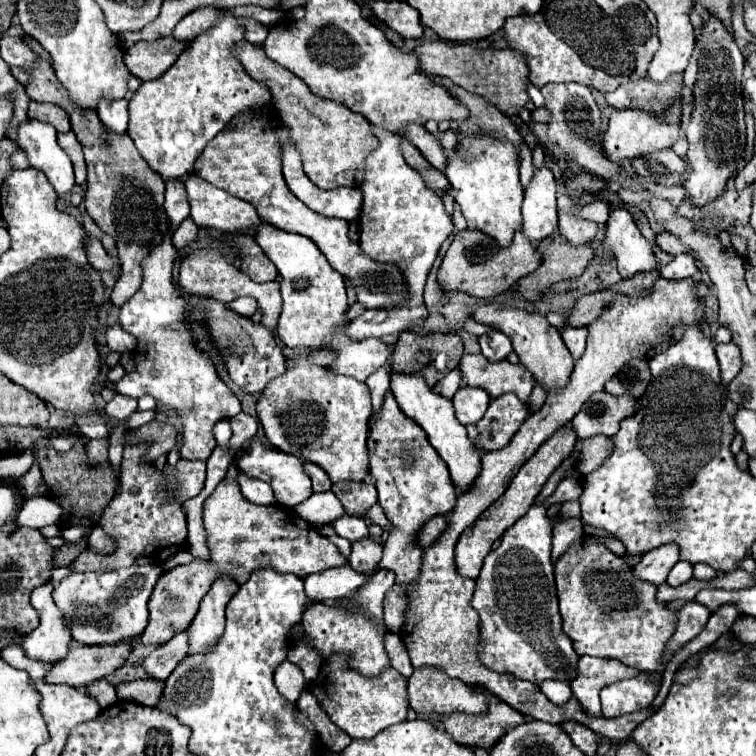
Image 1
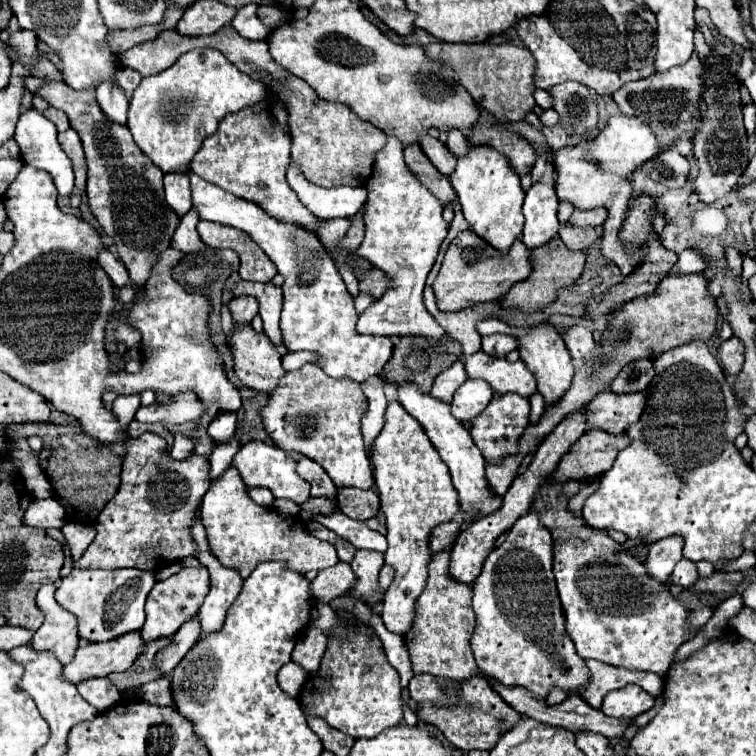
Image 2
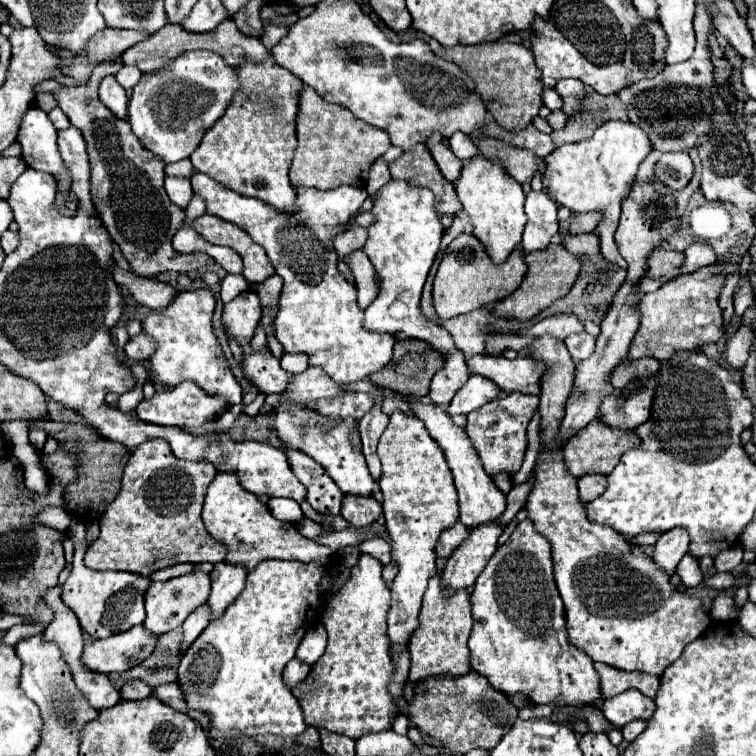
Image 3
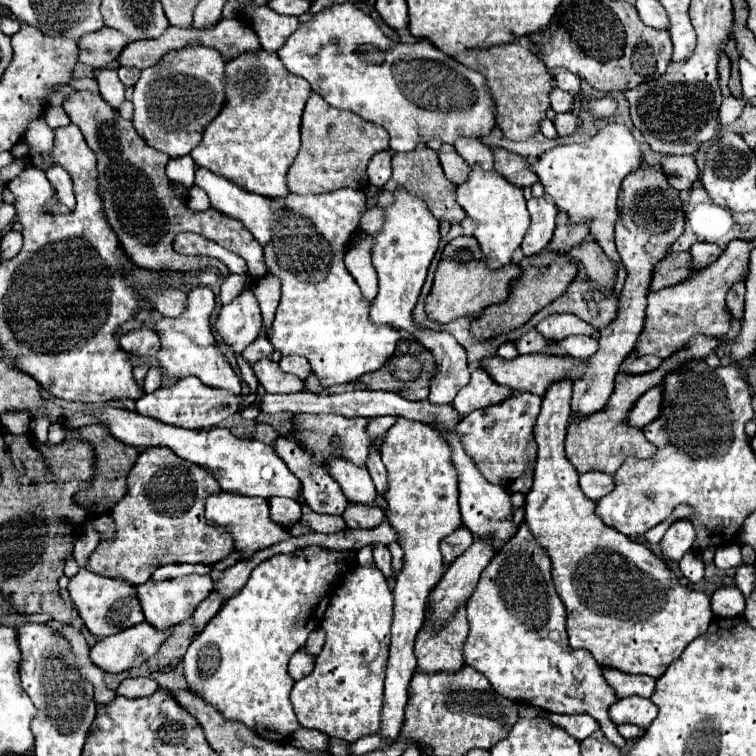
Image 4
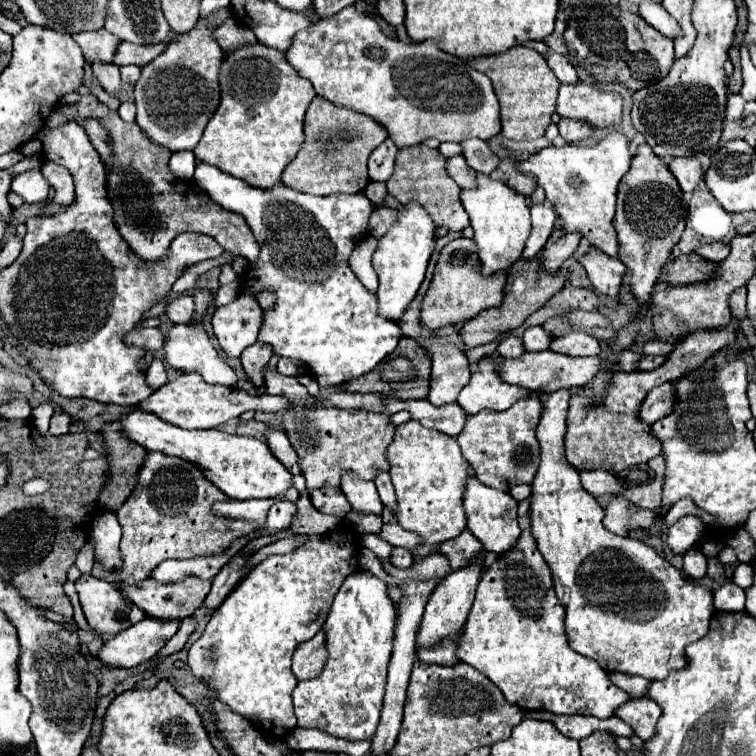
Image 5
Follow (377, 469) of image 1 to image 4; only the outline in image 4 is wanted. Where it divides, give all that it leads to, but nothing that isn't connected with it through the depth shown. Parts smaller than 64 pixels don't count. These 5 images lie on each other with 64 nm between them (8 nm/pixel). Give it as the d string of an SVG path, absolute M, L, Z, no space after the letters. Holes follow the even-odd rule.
M398 418L398 422L388 430L380 454L388 470L388 522L402 536L400 546L404 550L404 568L394 586L392 644L386 668L382 726L378 732L382 738L394 742L402 728L408 684L412 672L416 670L414 638L424 626L424 608L430 590L446 572L438 544L462 526L462 516L458 506L458 472L452 464L452 448L438 430L422 422Z

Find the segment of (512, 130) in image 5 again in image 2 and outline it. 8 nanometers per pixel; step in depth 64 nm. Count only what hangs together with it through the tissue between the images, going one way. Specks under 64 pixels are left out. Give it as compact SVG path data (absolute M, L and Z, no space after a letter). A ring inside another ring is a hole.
M432 42L426 46L428 58L456 68L456 80L468 88L470 96L498 120L520 122L534 110L534 68L536 60L528 48L516 44L446 44Z

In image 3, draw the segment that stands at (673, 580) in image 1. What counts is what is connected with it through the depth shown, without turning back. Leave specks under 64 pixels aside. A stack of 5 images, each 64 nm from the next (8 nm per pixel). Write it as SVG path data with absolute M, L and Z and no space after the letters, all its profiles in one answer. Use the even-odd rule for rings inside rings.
M686 554L678 568L676 568L676 574L682 578L682 584L684 586L698 586L703 580L702 570L700 570L700 564L698 564L698 558Z

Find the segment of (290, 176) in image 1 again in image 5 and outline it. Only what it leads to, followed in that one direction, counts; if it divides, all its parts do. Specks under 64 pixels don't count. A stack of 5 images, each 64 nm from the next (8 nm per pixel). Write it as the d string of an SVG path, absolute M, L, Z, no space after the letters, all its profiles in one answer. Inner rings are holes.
M198 162L194 180L216 204L226 210L240 212L260 244L258 260L254 262L252 270L246 270L244 274L242 292L260 294L262 290L270 290L276 294L276 302L264 312L258 334L258 340L272 346L274 354L304 362L318 384L326 388L340 386L350 378L370 372L396 348L398 340L402 338L400 326L378 314L378 296L364 288L348 264L356 242L368 234L368 218L374 210L372 202L362 192L354 196L332 194L320 198L292 190L282 182L278 182L272 190L262 190L204 162Z

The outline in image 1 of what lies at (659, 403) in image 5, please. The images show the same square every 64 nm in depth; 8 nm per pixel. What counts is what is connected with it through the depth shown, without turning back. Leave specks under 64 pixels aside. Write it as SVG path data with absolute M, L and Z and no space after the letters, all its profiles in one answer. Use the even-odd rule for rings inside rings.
M596 392L582 406L582 410L570 420L578 438L588 438L594 434L614 436L620 430L624 418L634 416L636 398L632 396L612 396L608 392Z

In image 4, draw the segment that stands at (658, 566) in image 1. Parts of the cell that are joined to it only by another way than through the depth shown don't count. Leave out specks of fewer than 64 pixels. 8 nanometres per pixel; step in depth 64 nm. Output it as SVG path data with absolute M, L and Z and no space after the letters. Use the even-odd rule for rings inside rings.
M688 518L674 522L666 530L666 534L660 542L662 558L668 560L668 562L678 562L688 550L692 550L694 538L696 538L696 530L694 530L694 526Z

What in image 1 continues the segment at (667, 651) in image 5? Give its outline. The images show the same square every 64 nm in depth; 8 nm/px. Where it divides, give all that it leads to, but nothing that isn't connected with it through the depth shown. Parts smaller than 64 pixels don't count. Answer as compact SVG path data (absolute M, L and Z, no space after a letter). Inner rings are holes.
M486 304L486 306L476 306L472 310L472 318L498 328L504 332L514 346L514 352L520 356L520 364L524 364L536 378L538 384L548 392L552 388L564 388L570 380L570 374L574 370L574 360L562 342L560 332L548 324L548 320L540 314L530 314L524 310L508 308L508 306L496 306L496 304ZM588 534L574 540L568 546L568 550L556 560L554 574L556 574L556 588L560 600L560 614L564 620L564 632L572 638L578 656L588 654L596 658L614 658L626 666L644 672L660 672L666 644L676 632L678 612L672 610L666 602L656 600L654 584L636 578L632 574L632 566L622 556L612 554L602 538Z

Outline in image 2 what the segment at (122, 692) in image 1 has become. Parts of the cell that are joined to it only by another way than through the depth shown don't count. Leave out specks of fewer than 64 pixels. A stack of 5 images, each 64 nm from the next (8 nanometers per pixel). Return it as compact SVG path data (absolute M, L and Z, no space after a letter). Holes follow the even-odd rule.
M160 678L156 682L148 682L138 688L138 698L146 700L150 704L158 706L172 706L174 708L174 698L172 698L172 682L170 678Z

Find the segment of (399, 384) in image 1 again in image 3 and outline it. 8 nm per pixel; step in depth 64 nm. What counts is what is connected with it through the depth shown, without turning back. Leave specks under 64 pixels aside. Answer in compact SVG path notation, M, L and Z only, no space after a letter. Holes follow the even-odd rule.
M408 400L410 406L414 408L416 416L426 424L430 436L438 440L438 444L442 446L446 460L450 464L450 470L454 474L454 482L456 482L456 490L458 490L458 504L460 504L460 522L466 524L470 530L478 528L480 524L486 522L494 522L500 518L500 514L506 510L506 494L496 488L494 480L484 472L480 458L476 456L472 444L468 444L468 436L464 432L464 428L456 426L452 422L452 416L442 408L432 404L430 400Z

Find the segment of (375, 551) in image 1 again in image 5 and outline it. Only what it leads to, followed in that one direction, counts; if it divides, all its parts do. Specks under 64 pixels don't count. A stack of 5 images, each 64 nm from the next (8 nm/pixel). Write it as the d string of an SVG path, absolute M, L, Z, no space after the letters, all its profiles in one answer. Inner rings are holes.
M366 570L344 580L324 624L328 634L326 668L322 676L298 682L292 694L298 728L316 728L350 742L370 740L374 736L380 720L396 626L396 608L386 588L388 586L380 578Z

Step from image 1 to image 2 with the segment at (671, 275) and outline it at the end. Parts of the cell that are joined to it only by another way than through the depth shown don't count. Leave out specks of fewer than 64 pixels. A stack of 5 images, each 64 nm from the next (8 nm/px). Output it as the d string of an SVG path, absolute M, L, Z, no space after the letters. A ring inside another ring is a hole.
M684 250L678 258L678 262L672 268L672 274L684 276L684 274L700 274L706 268L706 256L700 250Z

